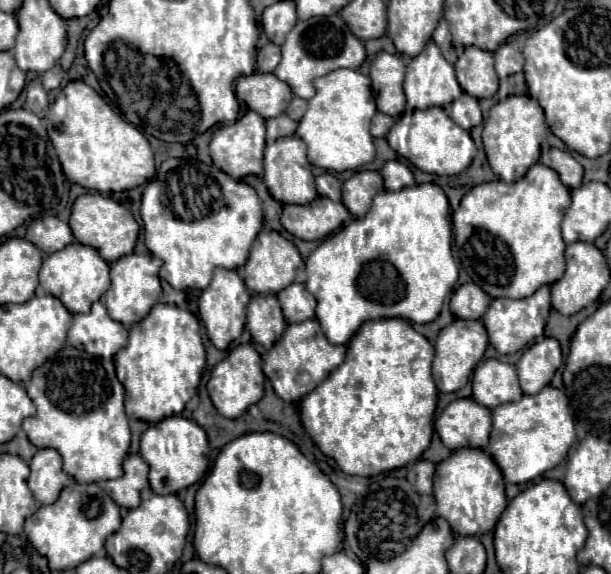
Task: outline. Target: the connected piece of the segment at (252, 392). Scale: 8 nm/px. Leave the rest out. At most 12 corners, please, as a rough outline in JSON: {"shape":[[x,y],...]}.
{"shape":[[231,350],[211,372],[209,396],[239,418],[263,396],[261,356]]}

